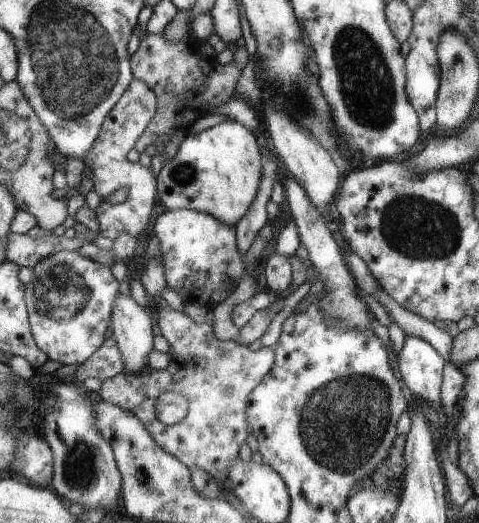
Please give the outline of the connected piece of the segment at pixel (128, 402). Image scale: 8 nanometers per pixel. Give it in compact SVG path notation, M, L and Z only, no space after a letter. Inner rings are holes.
M128 277L128 280L131 297L139 305L147 307L147 311L155 308L158 313L155 321L161 329L161 336L171 345L169 365L165 371L157 371L147 365L141 375L119 373L103 381L97 394L103 401L131 411L158 442L159 447L170 452L187 467L201 467L215 477L221 486L225 485L239 447L249 437L245 415L245 409L249 409L249 396L274 369L274 347L250 351L247 346L237 344L234 340L219 341L211 324L196 323L185 312L173 310L163 299L151 304L138 279ZM168 391L179 393L188 401L185 419L169 426L159 421L155 411L156 399Z

